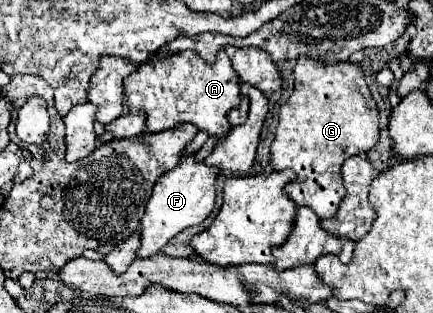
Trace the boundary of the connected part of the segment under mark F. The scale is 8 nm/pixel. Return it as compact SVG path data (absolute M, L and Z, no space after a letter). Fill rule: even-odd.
M187 155L175 169L161 175L153 187L153 195L147 201L145 215L141 219L141 247L139 257L149 257L159 253L171 237L179 231L199 225L207 219L207 215L215 207L215 193L217 193L217 175L219 169L207 163L197 163L195 155Z

